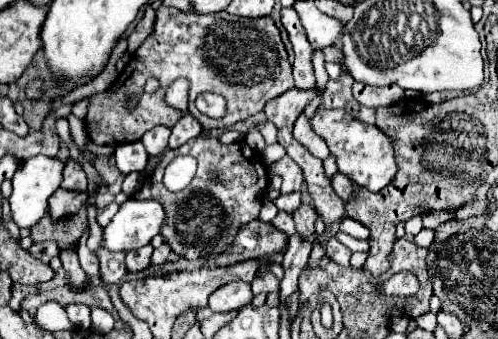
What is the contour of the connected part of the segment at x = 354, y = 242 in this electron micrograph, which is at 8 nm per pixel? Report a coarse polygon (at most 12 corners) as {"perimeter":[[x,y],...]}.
{"perimeter":[[341,231],[335,237],[353,253],[369,250],[367,240],[355,239]]}

